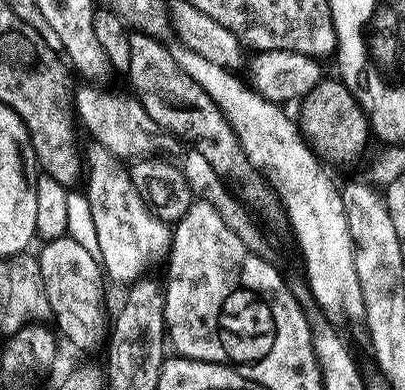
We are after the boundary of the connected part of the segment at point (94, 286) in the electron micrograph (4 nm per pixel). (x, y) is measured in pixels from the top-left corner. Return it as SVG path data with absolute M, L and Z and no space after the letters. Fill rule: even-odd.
M73 236L51 238L43 246L46 247L37 251L36 257L42 277L44 302L48 310L50 306L58 321L57 333L74 346L90 346L100 330L104 271L99 259L89 245L86 247L84 243L77 242Z

